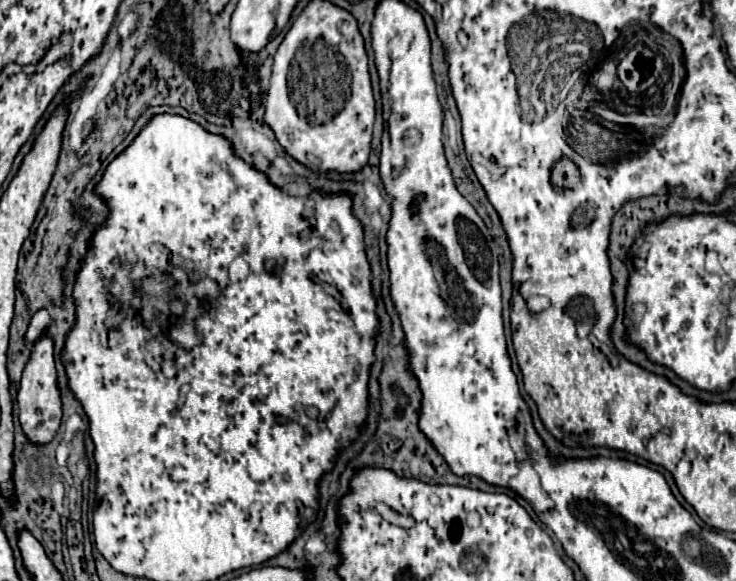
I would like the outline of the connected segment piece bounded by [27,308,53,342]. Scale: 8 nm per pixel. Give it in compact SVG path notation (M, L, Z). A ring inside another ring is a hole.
M43 308L43 310L39 310L35 316L33 316L33 320L31 320L31 324L29 324L29 330L27 330L27 340L29 342L35 342L35 338L39 338L49 326L51 326L51 316L49 316L49 312Z

